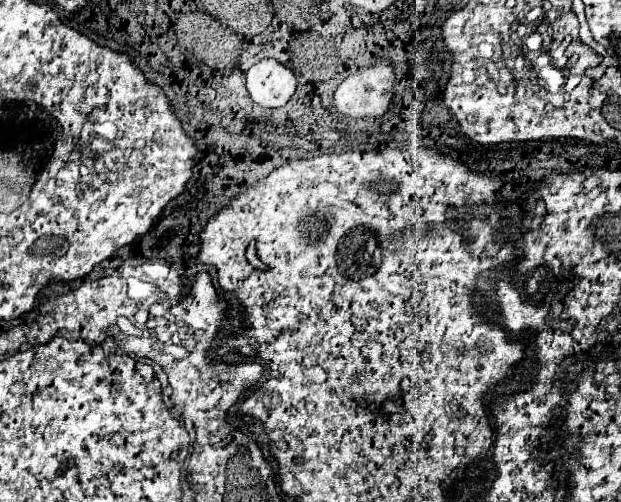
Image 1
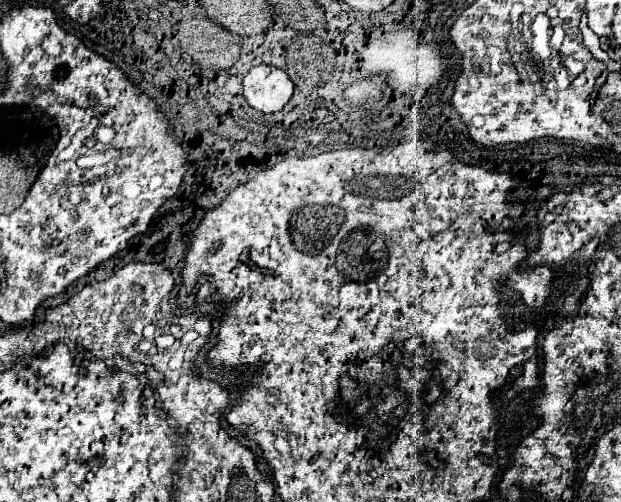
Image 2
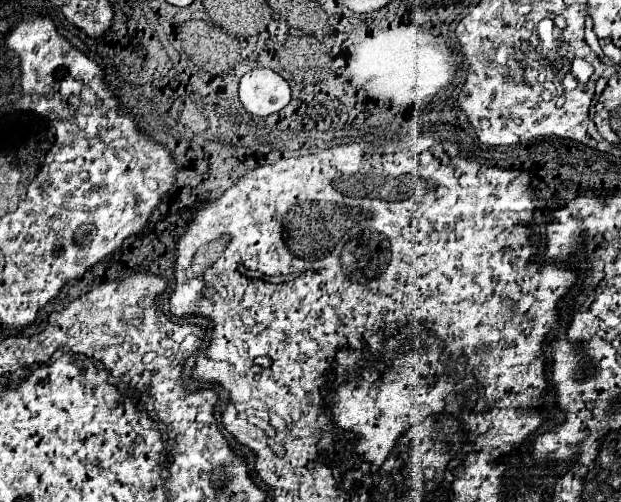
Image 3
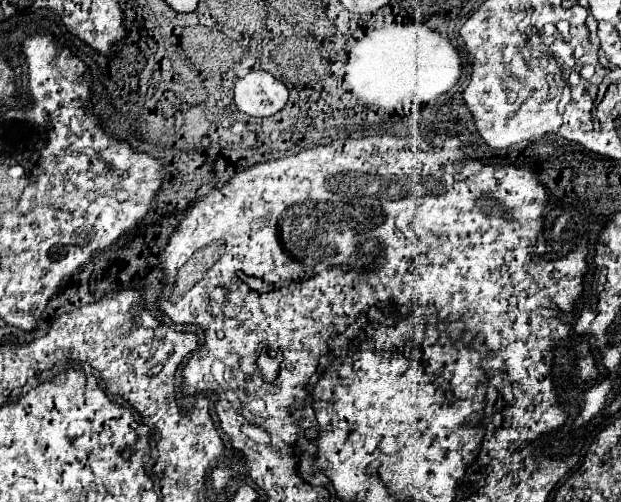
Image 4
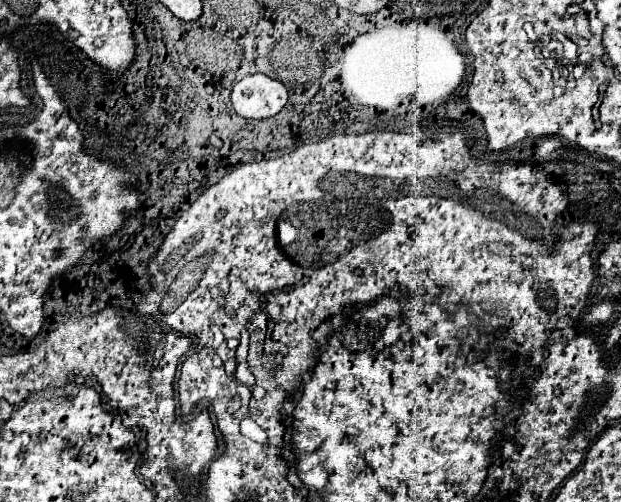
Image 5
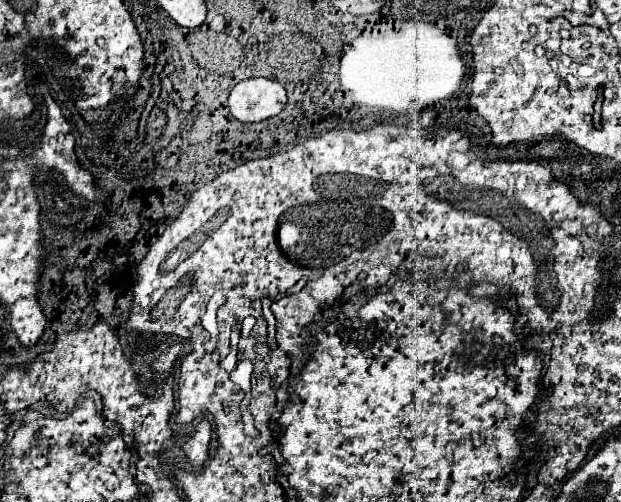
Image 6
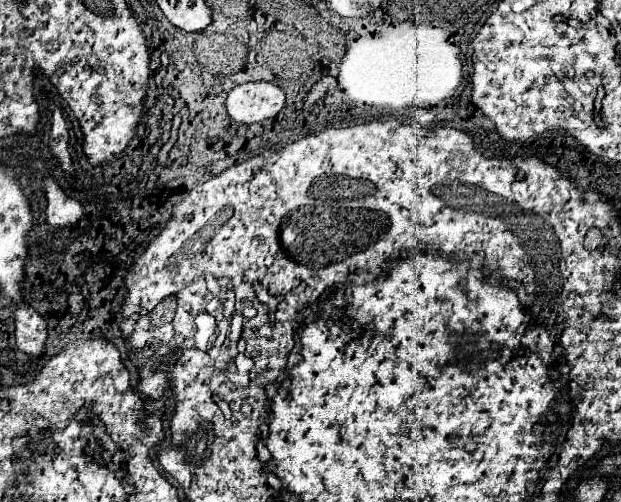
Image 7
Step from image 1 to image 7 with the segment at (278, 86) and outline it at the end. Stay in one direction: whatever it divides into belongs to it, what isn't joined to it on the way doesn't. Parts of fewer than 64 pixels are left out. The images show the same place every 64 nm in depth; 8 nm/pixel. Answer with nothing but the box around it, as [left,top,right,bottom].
[226,82,284,124]

